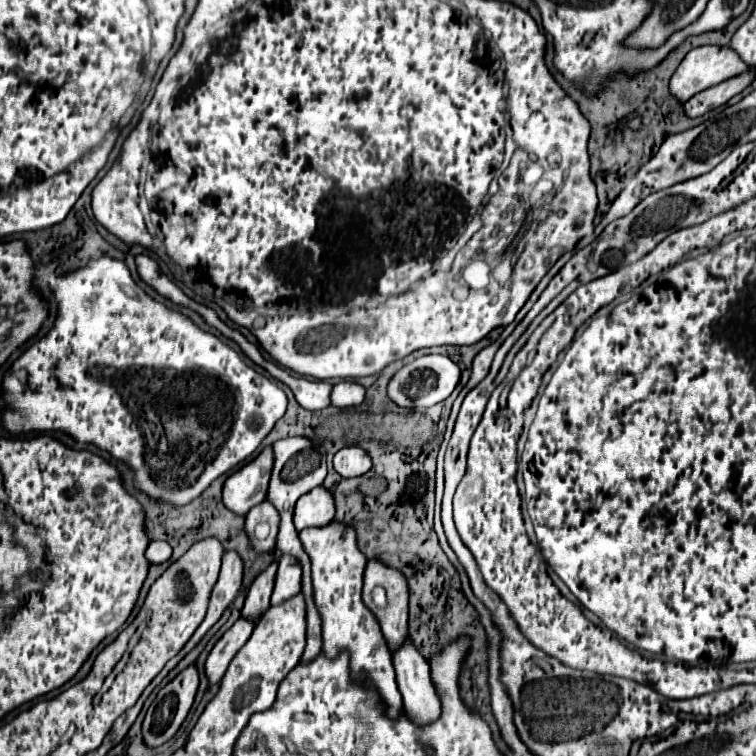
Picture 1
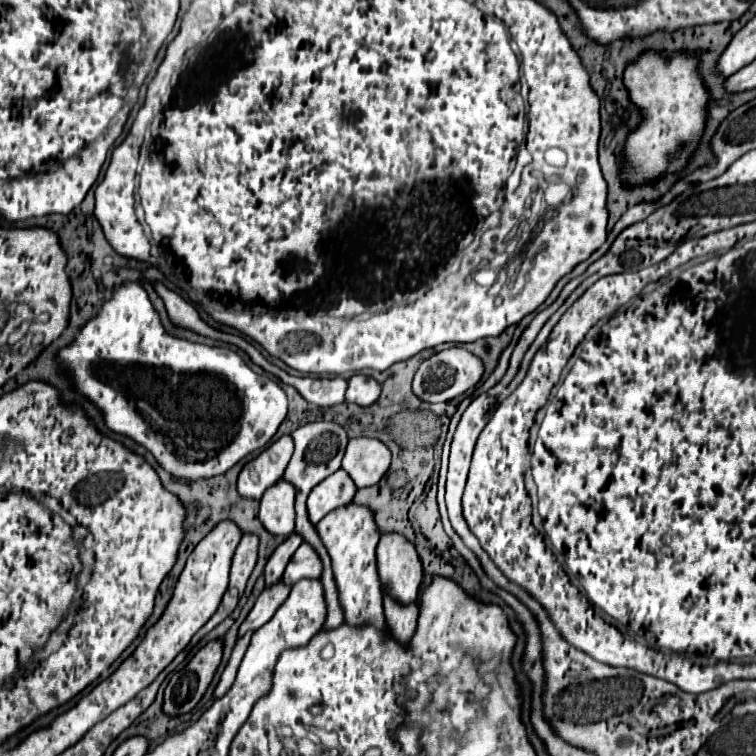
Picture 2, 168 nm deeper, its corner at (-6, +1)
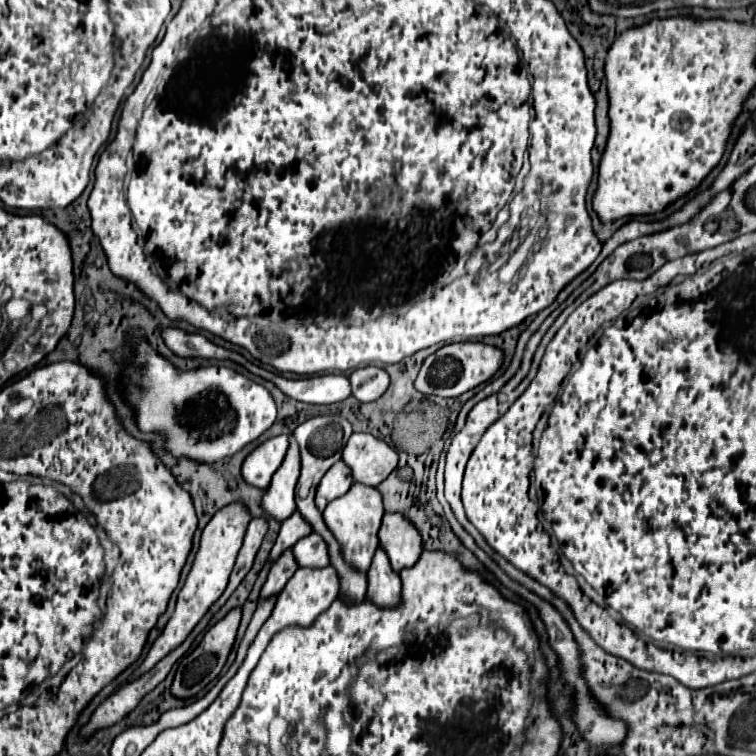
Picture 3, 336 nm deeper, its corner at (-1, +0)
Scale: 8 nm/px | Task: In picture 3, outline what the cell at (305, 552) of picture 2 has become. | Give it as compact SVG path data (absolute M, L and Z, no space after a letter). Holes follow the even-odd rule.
M311 533L303 537L299 543L295 543L293 553L301 567L327 567L329 565L327 545L323 537L317 533Z

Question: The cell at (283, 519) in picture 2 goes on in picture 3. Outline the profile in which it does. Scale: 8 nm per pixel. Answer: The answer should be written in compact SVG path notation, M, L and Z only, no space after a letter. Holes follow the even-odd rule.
M291 435L287 455L285 455L281 467L277 469L277 473L273 475L271 487L265 491L265 497L263 497L263 509L271 517L283 521L295 511L293 491L295 491L295 483L299 479L299 469L301 469L299 445L297 445L295 437Z

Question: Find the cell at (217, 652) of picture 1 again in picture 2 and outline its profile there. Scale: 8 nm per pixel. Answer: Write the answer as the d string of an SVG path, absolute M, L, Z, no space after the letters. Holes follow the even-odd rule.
M284 582L264 588L264 592L258 596L254 608L242 622L242 626L238 630L238 638L242 638L246 632L254 632L260 626L264 626L274 616L274 612L280 608L280 604L288 598L288 594L290 594L290 586L284 586Z

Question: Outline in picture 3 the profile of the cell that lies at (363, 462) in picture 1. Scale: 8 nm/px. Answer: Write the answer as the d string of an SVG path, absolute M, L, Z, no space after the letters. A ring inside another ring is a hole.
M353 433L343 449L343 461L353 469L353 479L377 487L397 467L397 451L369 433Z

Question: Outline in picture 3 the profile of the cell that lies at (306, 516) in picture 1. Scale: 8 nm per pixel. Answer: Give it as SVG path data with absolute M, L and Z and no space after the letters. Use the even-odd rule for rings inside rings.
M337 461L323 477L317 495L315 495L315 503L319 507L319 511L325 509L325 505L337 497L341 497L343 493L347 493L347 489L353 485L353 477L351 477L351 469L345 465L345 461Z

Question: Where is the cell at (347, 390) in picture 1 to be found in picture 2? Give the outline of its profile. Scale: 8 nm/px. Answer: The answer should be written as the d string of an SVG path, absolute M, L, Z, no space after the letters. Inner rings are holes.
M356 374L348 380L346 402L358 404L358 406L370 406L378 400L378 396L380 396L380 384L374 378Z

